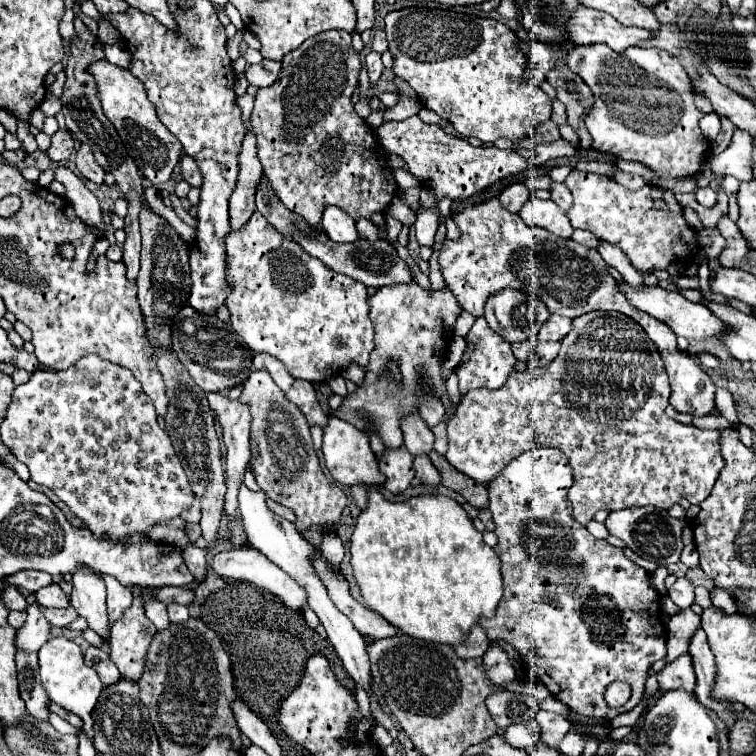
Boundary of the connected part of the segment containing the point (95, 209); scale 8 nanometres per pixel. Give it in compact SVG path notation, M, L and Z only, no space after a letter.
M57 167L55 169L55 179L65 185L67 189L67 199L73 205L75 213L79 219L83 219L89 225L95 225L105 233L105 223L103 223L103 213L99 207L97 197L83 185L83 181L67 167Z

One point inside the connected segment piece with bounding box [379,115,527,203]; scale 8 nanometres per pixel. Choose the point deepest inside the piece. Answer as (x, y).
(451, 167)

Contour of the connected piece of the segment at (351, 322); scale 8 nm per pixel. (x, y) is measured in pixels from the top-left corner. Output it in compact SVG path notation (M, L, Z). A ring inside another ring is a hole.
M259 211L251 215L243 229L229 233L225 249L229 257L229 285L233 285L233 293L229 293L225 307L229 309L233 329L255 353L277 357L295 379L311 383L325 383L343 373L351 363L365 369L369 353L373 351L373 323L367 315L369 303L365 285L327 269L327 265L305 253L293 239L283 237L275 227L271 227Z

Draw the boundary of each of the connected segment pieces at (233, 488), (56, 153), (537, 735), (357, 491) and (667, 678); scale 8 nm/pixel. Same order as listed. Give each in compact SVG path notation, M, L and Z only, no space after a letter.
M207 393L207 401L211 405L211 409L217 413L219 425L221 425L221 433L223 433L223 443L227 447L227 463L225 463L225 471L227 471L227 495L225 495L225 513L231 521L231 517L237 511L237 491L239 485L243 483L243 469L249 463L249 407L239 403L239 401L229 401L225 399L223 393Z
M59 129L57 133L53 133L51 139L53 139L53 143L51 143L47 155L49 155L53 161L57 161L57 163L67 161L67 159L71 157L71 151L73 151L73 137L71 137L71 133Z
M525 721L525 723L517 723L511 725L509 729L505 729L503 737L507 739L509 745L517 747L517 749L533 749L535 743L541 739L541 731L539 731L539 723L533 721Z
M353 485L353 487L351 487L351 495L353 495L355 503L357 503L361 509L367 507L367 487L365 487L365 485Z
M683 653L673 663L665 665L665 669L657 675L657 681L659 681L661 691L679 689L679 687L693 691L695 689L695 673L693 673L693 663L689 661L689 653Z

